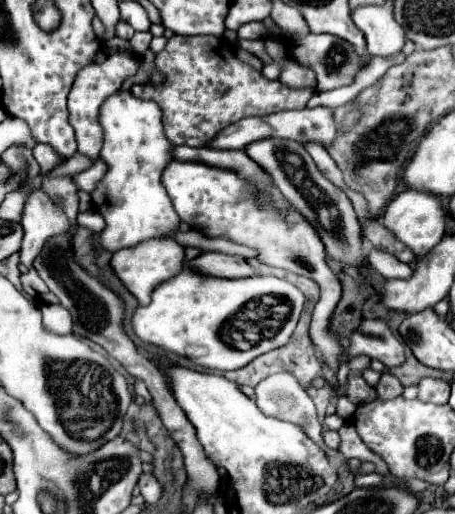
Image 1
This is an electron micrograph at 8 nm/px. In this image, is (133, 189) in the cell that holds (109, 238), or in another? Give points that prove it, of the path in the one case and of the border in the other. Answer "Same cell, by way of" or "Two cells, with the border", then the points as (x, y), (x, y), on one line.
Same cell, by way of (122, 213)

